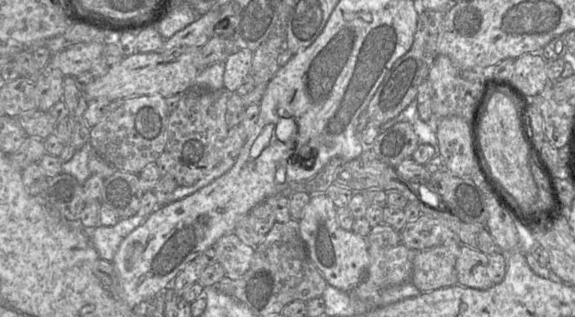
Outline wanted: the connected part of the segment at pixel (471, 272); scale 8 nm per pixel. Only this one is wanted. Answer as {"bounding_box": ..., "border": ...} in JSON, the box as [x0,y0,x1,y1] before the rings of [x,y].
{"bounding_box":[455,245,493,290],"border":[[[461,245],[455,263],[457,284],[485,290],[493,284],[487,273],[488,255],[467,245]]]}

